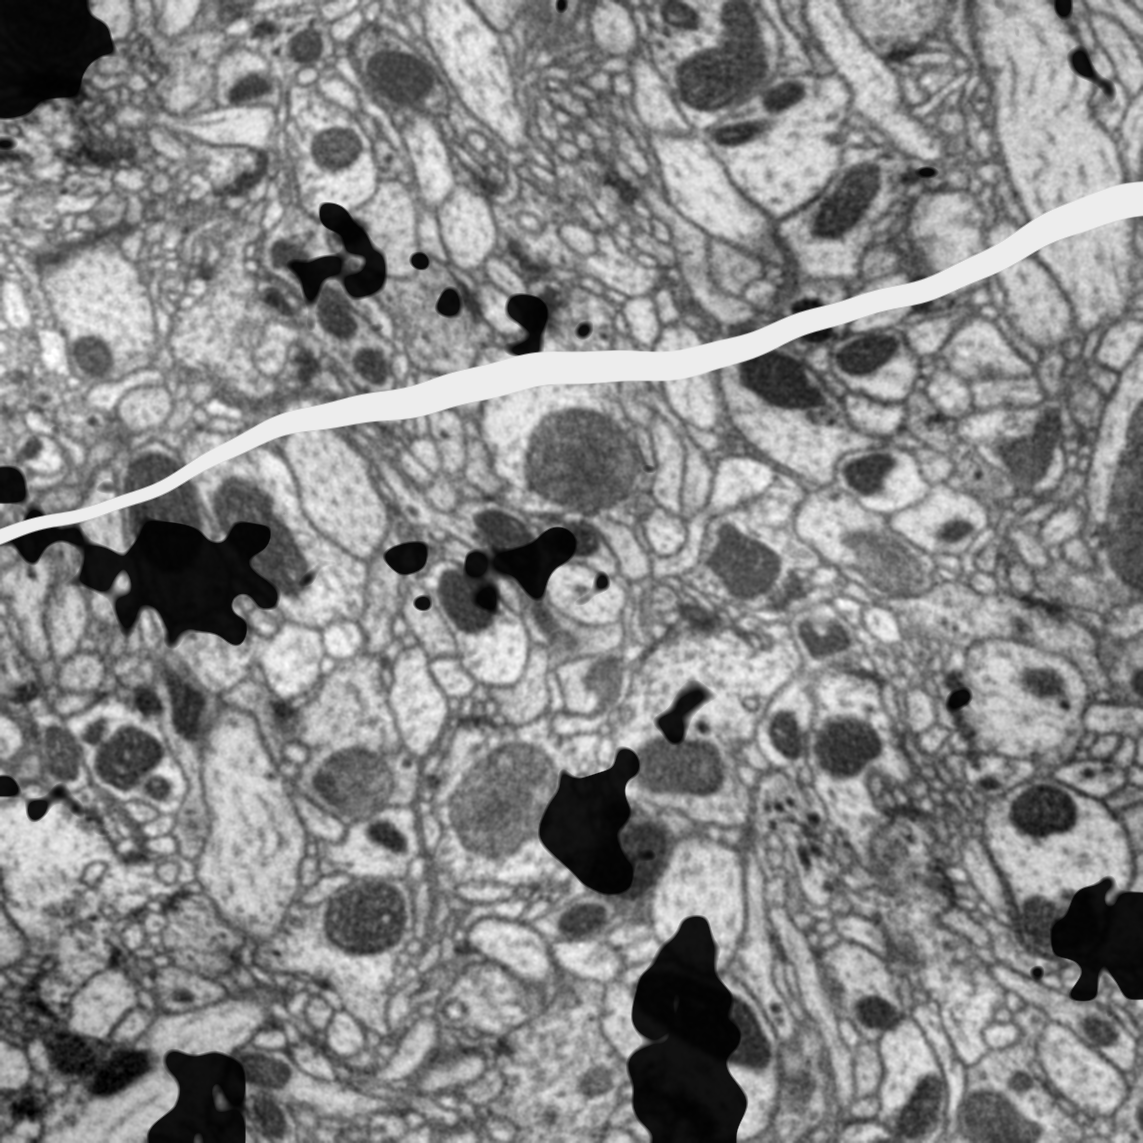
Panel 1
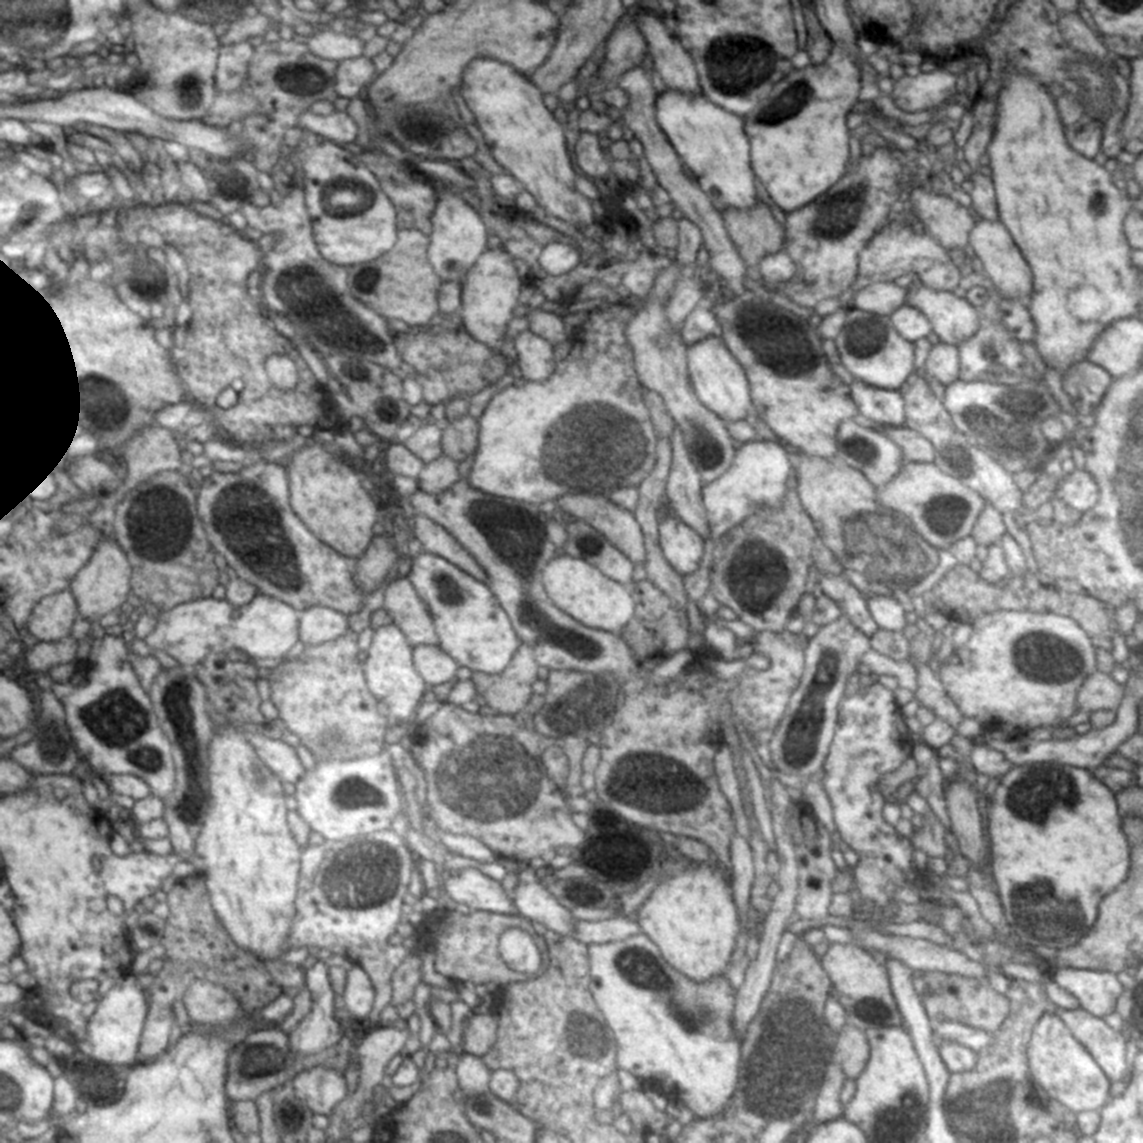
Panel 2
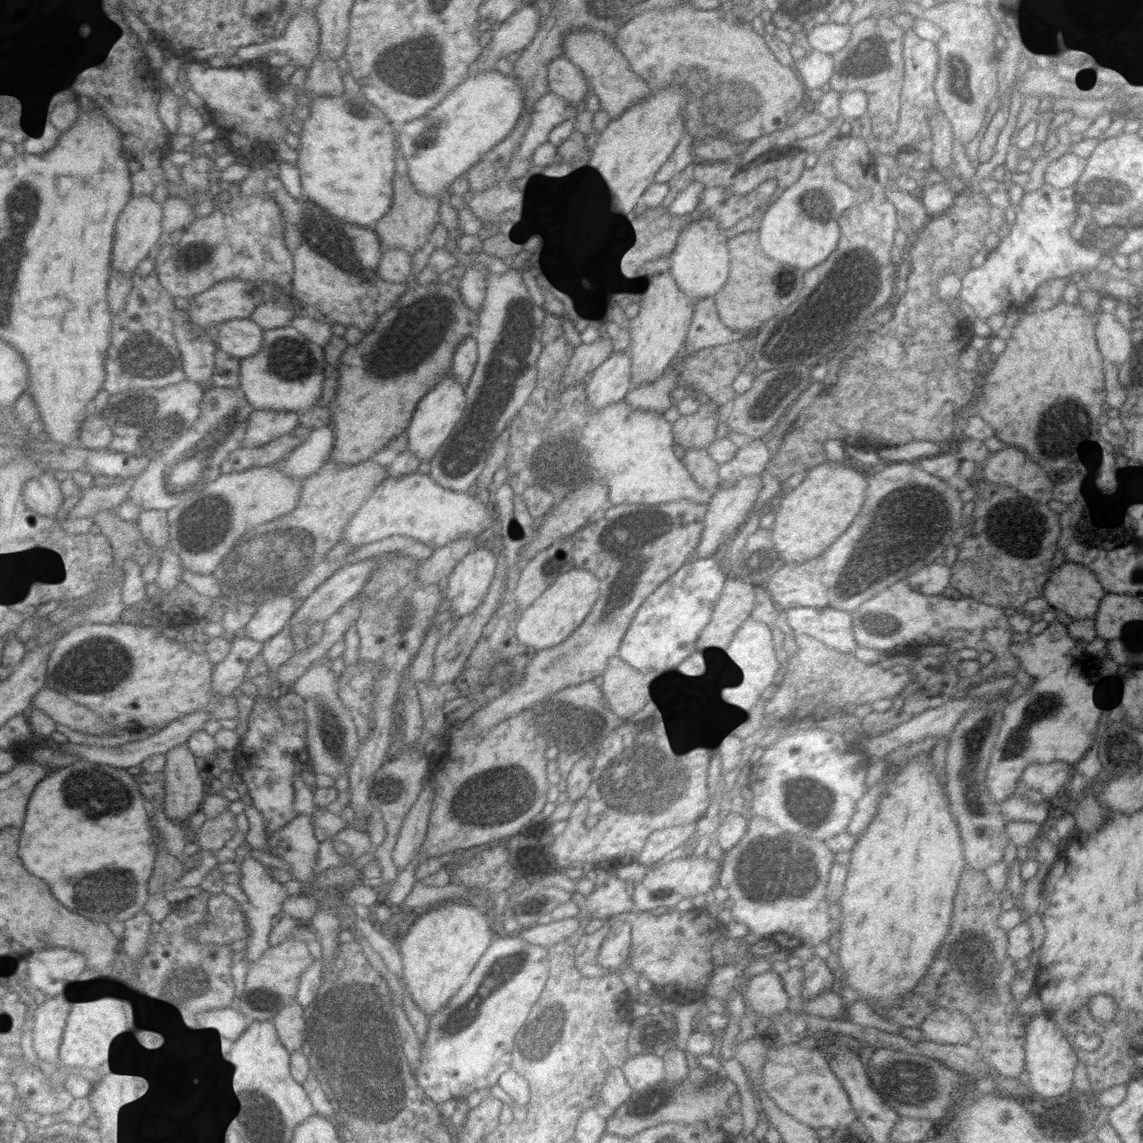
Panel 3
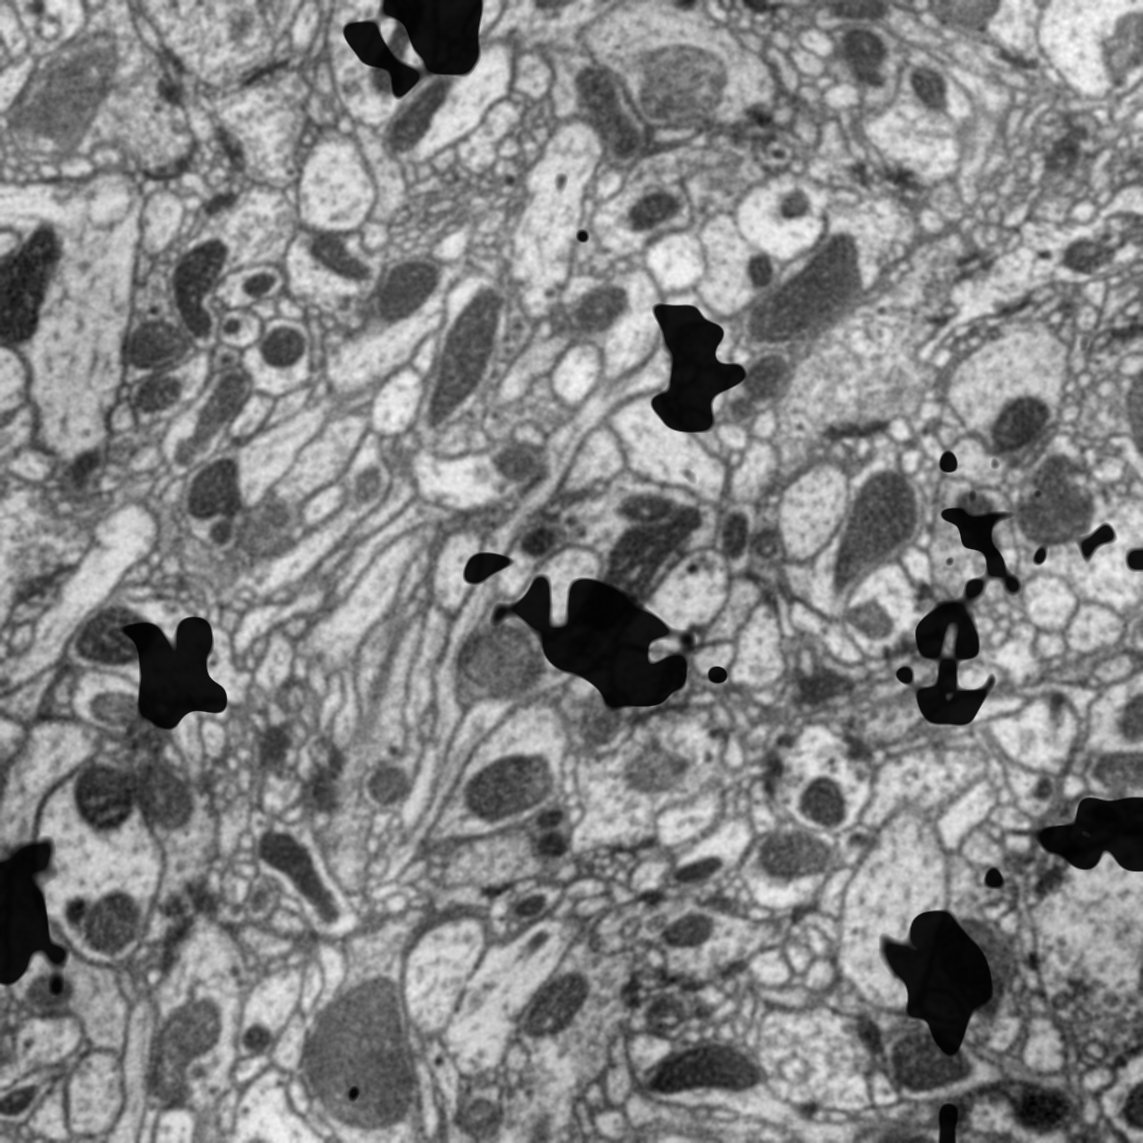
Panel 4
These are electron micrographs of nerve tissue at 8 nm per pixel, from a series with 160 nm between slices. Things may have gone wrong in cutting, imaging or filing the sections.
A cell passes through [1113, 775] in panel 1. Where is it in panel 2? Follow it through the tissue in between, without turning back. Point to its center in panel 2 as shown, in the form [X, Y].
[1087, 751]

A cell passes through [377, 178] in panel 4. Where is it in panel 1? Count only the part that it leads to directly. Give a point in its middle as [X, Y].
[732, 269]

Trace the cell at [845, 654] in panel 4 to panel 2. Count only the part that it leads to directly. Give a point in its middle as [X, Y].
[317, 625]

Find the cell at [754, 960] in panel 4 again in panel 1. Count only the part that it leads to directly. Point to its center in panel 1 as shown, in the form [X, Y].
[346, 1037]

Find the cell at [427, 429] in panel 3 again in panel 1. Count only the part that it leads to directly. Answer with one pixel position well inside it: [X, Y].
[689, 386]

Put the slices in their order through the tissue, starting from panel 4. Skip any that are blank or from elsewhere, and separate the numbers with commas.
4, 3, 2, 1

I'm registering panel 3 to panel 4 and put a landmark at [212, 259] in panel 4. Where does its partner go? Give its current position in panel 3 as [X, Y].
[203, 258]

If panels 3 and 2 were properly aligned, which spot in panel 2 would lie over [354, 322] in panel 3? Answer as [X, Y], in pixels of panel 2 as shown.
[803, 309]

